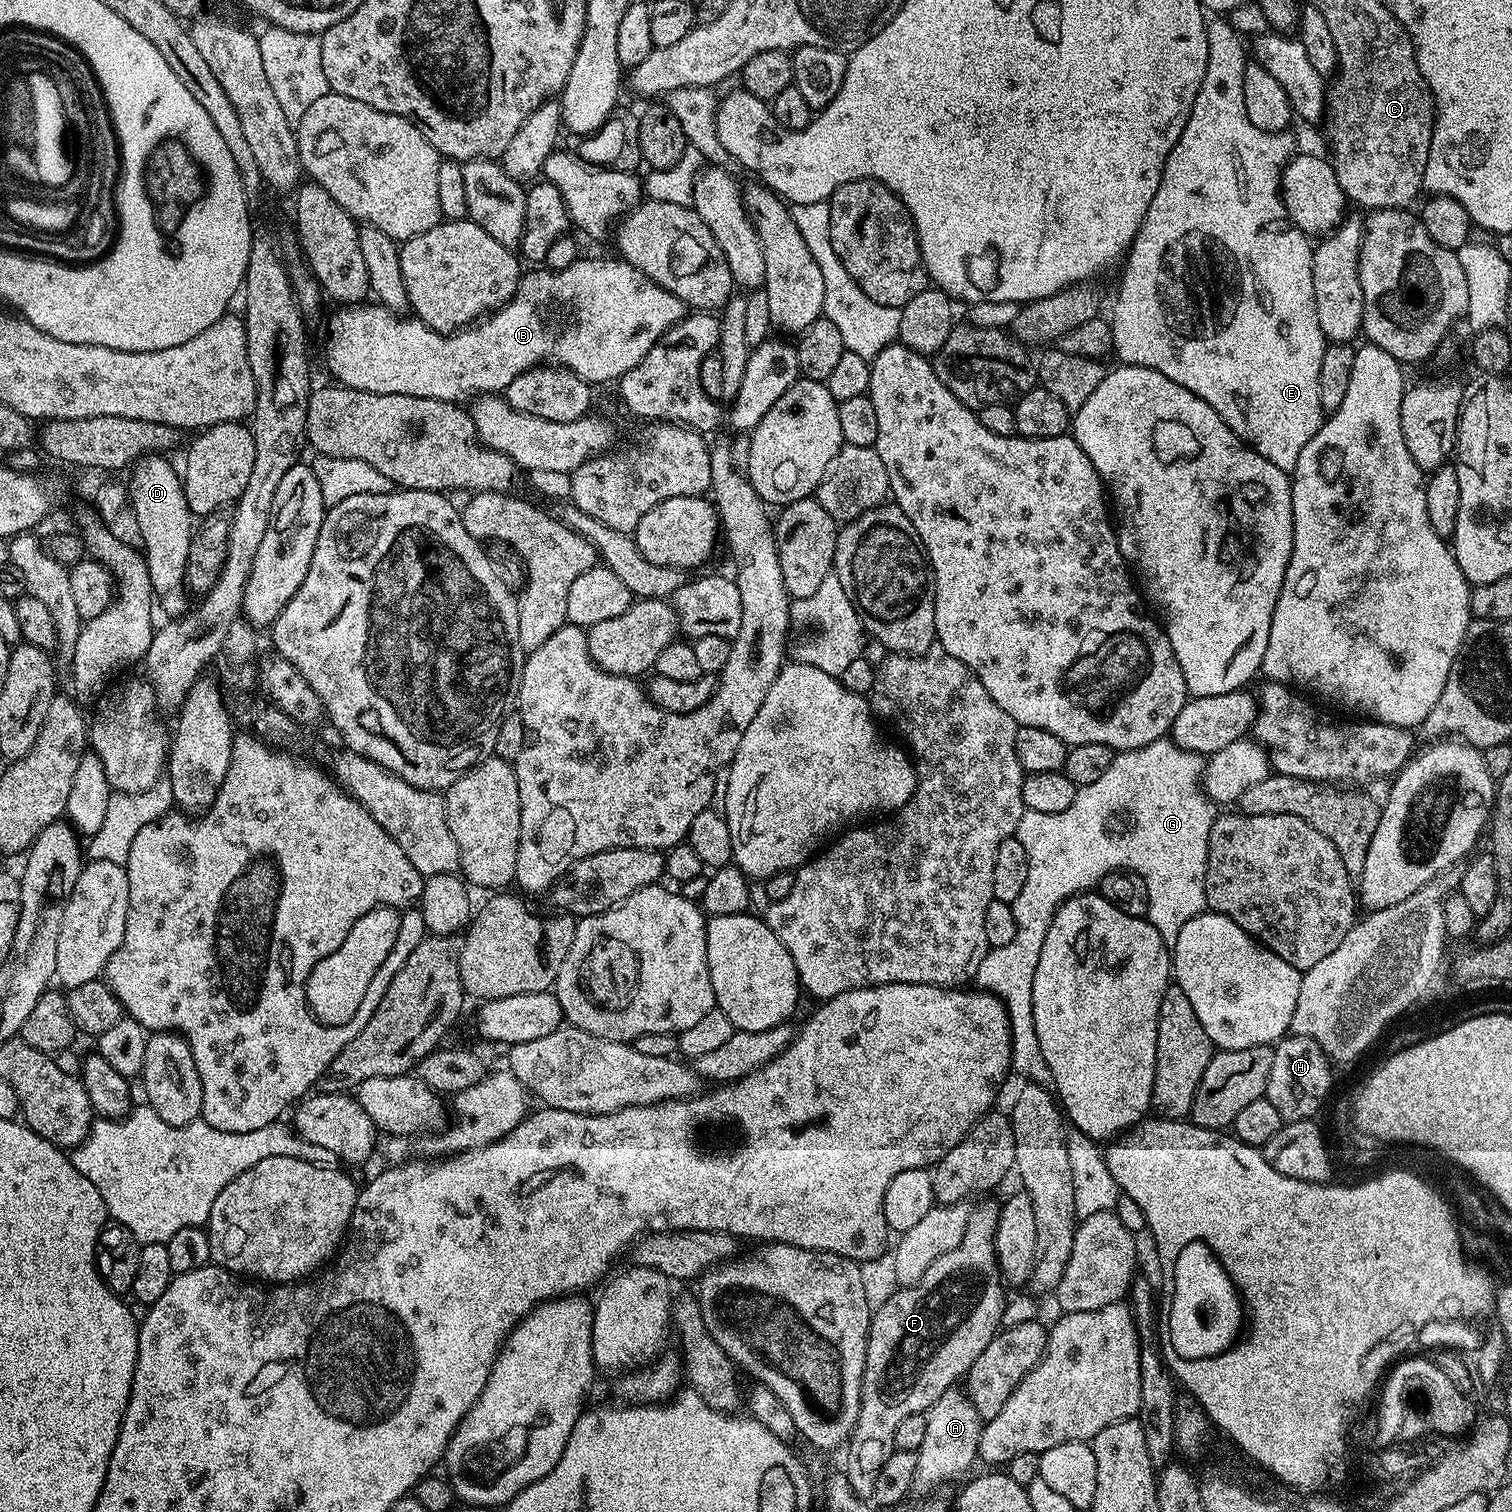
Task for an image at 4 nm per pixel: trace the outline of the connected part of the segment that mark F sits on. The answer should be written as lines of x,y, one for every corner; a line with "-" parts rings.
984,1200
977,1208
973,1207
968,1213
966,1234
962,1234
962,1242
958,1242
950,1254
942,1254
942,1258
935,1260
917,1284
897,1287
897,1292
881,1308
877,1307
873,1311
860,1391
860,1413
852,1435
846,1441
848,1453
842,1465
842,1471
854,1494
872,1497
878,1473
886,1458
890,1458
890,1454
896,1451
894,1429
898,1422
910,1414
927,1413
932,1404
938,1402
938,1398
942,1398
942,1394
946,1394
957,1383
959,1376
960,1379
967,1377
978,1354
990,1346
1001,1327
1006,1309
1006,1281
1000,1275
1000,1264
996,1260
996,1227
999,1217
1000,1204
997,1201

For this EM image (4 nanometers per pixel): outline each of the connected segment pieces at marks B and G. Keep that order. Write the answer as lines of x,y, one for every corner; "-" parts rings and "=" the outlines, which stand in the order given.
581,258
575,260
573,264
570,266
566,266
562,269
561,272
554,272
551,270
539,270
540,272
528,272
525,271
520,278
520,285
516,288
516,293
512,296
511,300
508,301
507,304
502,308
496,309
495,312
491,313
487,318
481,319
479,323
475,326
465,327
463,330
456,330
451,333
451,335
436,332
432,328
427,328
421,320
415,318
405,318
403,315
397,314
395,312
391,312
386,307
381,306
376,302
364,302
359,306
344,306
339,309
340,313
337,314
336,317
333,318
332,321
328,324
328,368
332,371
333,381
339,382
343,387
353,388
354,390
366,390
367,392
373,392
374,394
410,394
411,396
421,396
422,398
434,398
435,400
446,400
449,402
464,402
460,400
464,400
469,396
469,398
475,397
477,394
500,394
503,393
504,389
510,386
510,382
514,382
514,378
518,378
518,374
522,374
525,372
527,368
535,368
537,365
541,363
545,358
548,358
548,355
557,356
557,361
564,362
567,356
572,356
572,361
570,361
570,367
574,374
578,374
582,379
584,379
587,384
593,386
599,386
599,384
604,384
607,380
612,380
612,382
619,381
620,377
625,376
634,366
638,366
638,362
642,362
642,358
646,358
646,354
650,351
653,346
656,345
657,340
660,339
661,336
664,335
665,332
668,331
670,327
670,320
667,320
668,316
668,308
667,304
670,303
670,297
668,295
668,291
665,288
659,288
659,286
654,283
653,280
648,280
644,275
638,271
632,264
625,264
621,262
619,259
616,260
587,260
587,258
=
1161,738
1153,744
1113,755
1110,770
1106,770
1098,782
1083,785
1065,812
1042,814
1026,810
1022,814
1014,836
1026,850
1028,877
1022,894
1011,903
1016,919
1014,942
1006,942
1006,946
1001,948
989,948
974,977
975,983
980,983
977,985
983,991
993,992
1006,1006
1012,1035
1011,1071
1017,1072
1021,1081
1052,1088
1050,1066
1046,1066
1046,1058
1042,1058
1042,1046
1034,1030
1034,970
1038,970
1042,942
1046,942
1048,927
1052,925
1056,909
1069,896
1095,889
1108,872
1124,869
1136,872
1146,882
1146,918
1166,942
1175,941
1180,927
1205,911
1204,875
1208,861
1208,835
1218,815
1213,801
1202,791
1205,763
1205,757
1197,756
1195,752
1181,752
1175,744

